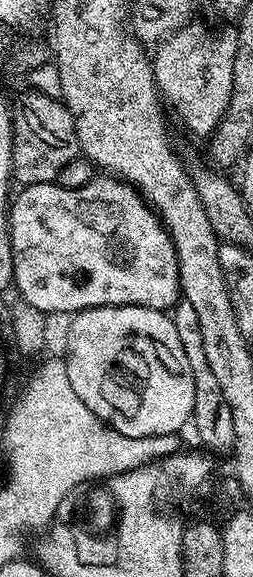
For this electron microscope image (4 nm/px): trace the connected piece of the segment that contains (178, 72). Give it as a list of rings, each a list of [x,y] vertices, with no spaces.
[[[193,21],[175,35],[169,35],[155,51],[152,72],[156,74],[156,86],[163,102],[170,111],[172,106],[177,121],[190,134],[211,136],[230,105],[230,89],[234,85],[235,30],[228,29],[212,36],[199,21]]]

